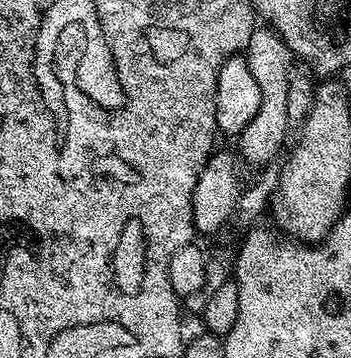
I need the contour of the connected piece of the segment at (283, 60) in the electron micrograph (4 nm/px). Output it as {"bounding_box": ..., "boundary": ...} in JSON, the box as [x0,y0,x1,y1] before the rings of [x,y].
{"bounding_box":[237,25,293,169],"boundary":[[[259,25],[249,37],[245,58],[249,73],[253,73],[253,78],[261,89],[261,106],[258,107],[253,121],[249,121],[249,125],[245,125],[245,129],[237,137],[237,155],[244,164],[252,163],[255,169],[262,169],[280,158],[284,150],[283,142],[287,139],[287,129],[292,126],[288,114],[288,88],[293,56],[276,31],[271,30],[270,26]]]}

